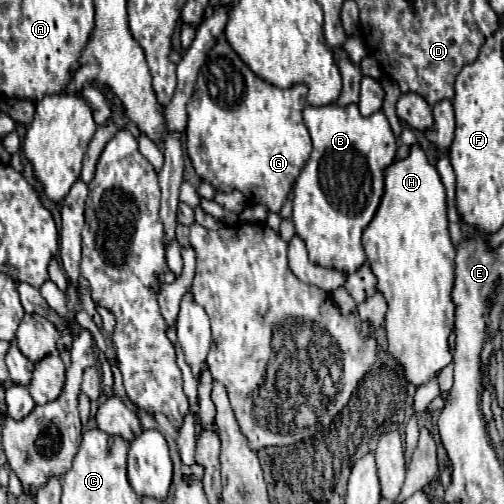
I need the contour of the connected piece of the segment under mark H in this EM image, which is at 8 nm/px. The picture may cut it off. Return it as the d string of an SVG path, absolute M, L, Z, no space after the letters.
M420 144L410 146L406 158L394 158L392 164L384 170L384 194L372 222L362 232L362 244L370 268L378 280L376 290L384 294L388 304L384 324L388 332L388 350L404 366L406 378L412 384L420 386L428 382L434 376L434 372L452 362L452 354L448 352L448 334L454 328L456 310L452 302L456 248L450 242L448 234L446 192L436 166L428 162L426 152L420 148Z

